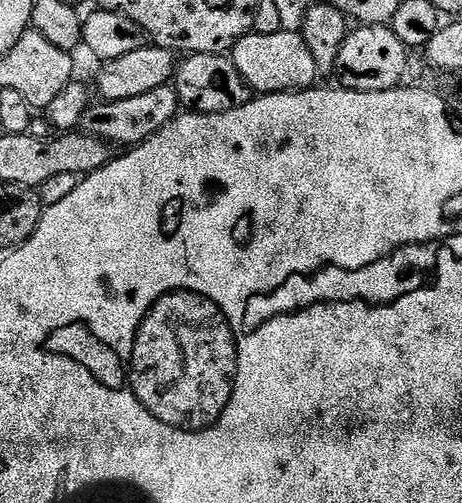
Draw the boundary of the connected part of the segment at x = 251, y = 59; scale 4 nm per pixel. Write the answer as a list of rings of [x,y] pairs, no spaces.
[[[254,30],[231,49],[233,65],[239,74],[243,74],[245,85],[257,94],[304,92],[314,87],[319,73],[311,50],[307,50],[307,42],[303,42],[300,32],[276,31]]]

